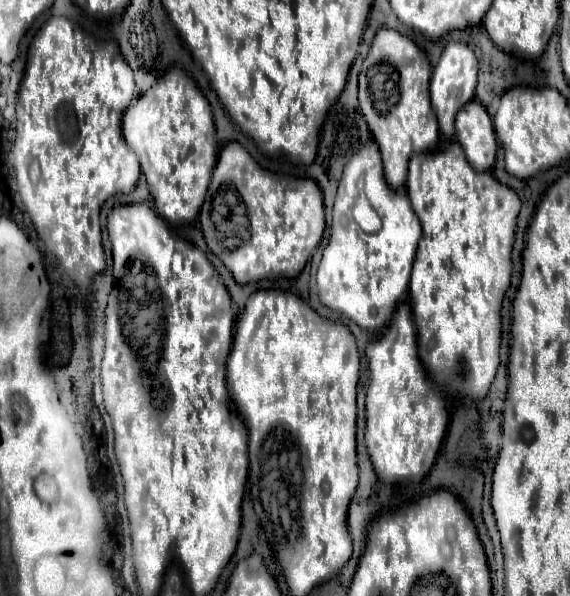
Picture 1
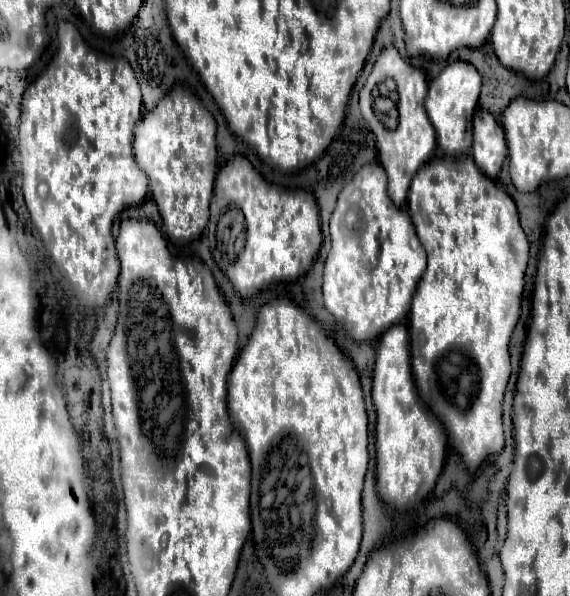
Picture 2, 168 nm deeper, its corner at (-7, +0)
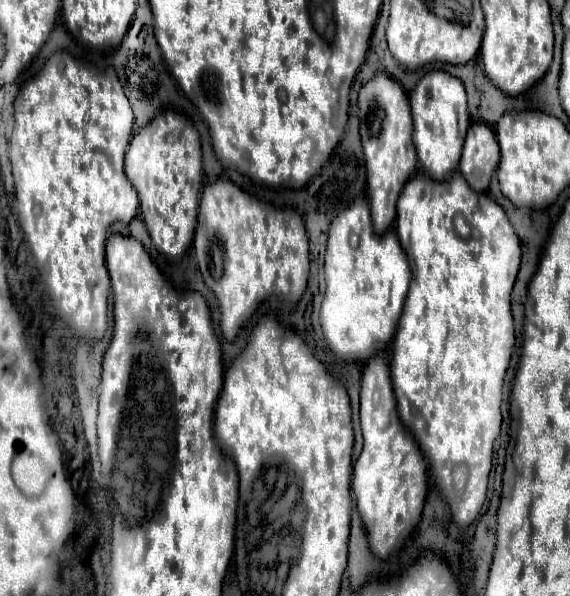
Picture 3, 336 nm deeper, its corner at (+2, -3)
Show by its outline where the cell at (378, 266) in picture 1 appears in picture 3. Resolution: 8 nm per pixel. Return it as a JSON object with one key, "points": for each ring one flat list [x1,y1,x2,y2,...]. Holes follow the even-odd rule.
{"points":[[365,195,355,197,335,221,329,225,329,241,325,253,325,299,321,305,321,329,329,349,343,359,369,359,379,349,385,349,391,341,399,313,403,311,403,301,407,299,407,285,411,283,411,265,407,265,407,253,399,249,399,239,395,231,389,229,383,235,377,235,371,221,371,207]]}

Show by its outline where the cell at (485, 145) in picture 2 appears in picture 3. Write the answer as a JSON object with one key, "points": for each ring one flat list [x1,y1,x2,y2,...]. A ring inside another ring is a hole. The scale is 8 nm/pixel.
{"points":[[473,121,469,125,467,131,467,139,465,139,465,147,463,147,463,155,461,155,461,173,467,179,467,183,471,185,471,189,475,189,477,193,483,193,489,185,489,179,493,175,493,171,499,165,499,143,495,141,495,133,481,121]]}

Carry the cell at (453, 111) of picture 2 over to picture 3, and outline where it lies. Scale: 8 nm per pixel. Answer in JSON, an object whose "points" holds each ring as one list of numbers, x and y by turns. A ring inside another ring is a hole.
{"points":[[435,69,427,73,417,87,409,93,411,111,413,111,413,143,417,147,417,157,423,169,437,181,443,181,449,173,453,173,459,165,465,133,469,127,469,113,467,113,467,95,463,81]]}

